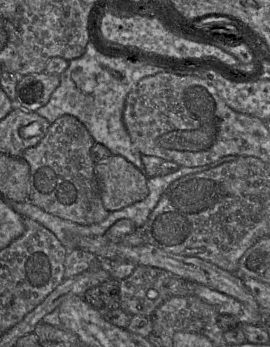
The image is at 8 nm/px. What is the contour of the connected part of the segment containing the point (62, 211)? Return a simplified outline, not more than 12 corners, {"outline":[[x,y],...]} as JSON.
{"outline":[[72,115],[22,158],[28,201],[81,225],[103,221],[91,149]]}

